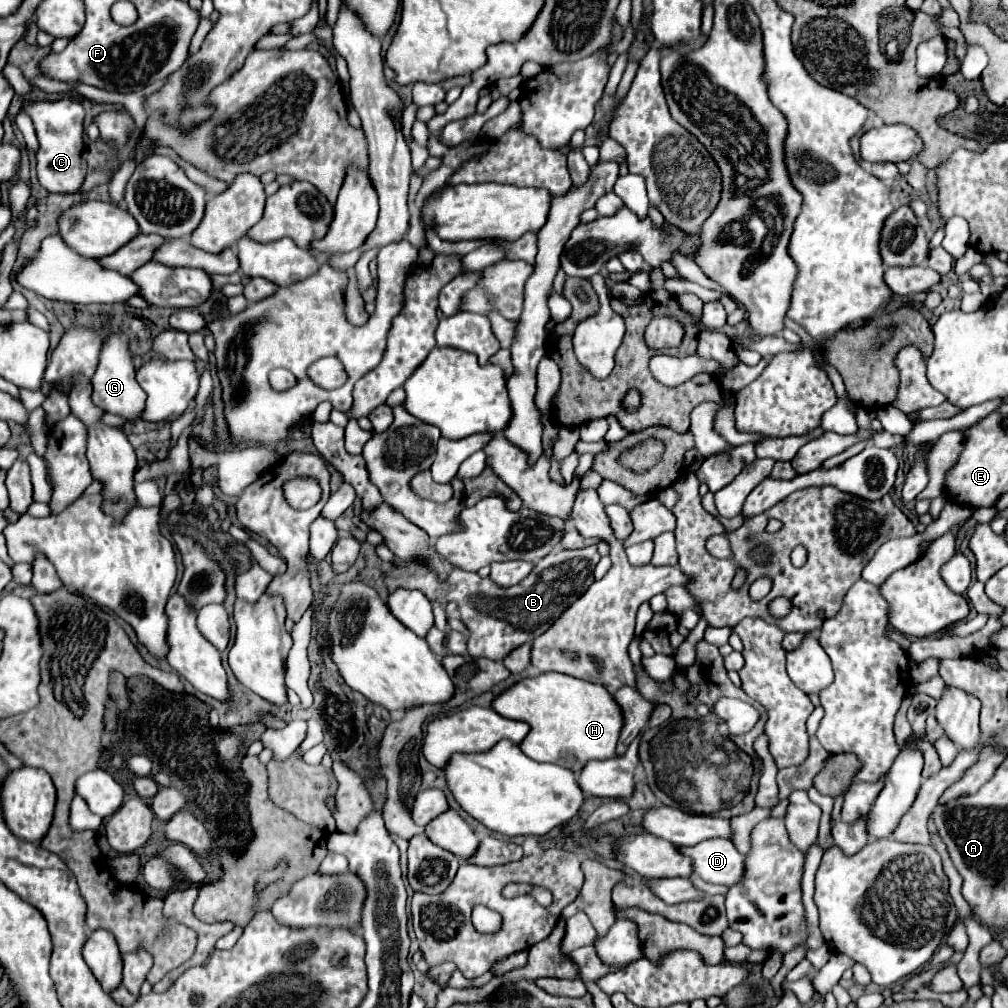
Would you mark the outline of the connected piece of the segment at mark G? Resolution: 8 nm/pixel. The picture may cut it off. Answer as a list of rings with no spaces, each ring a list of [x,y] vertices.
[[[119,331],[107,333],[101,347],[101,355],[99,355],[99,365],[95,375],[91,377],[91,383],[93,383],[95,405],[103,407],[107,413],[121,415],[127,421],[139,419],[139,413],[143,411],[143,405],[145,405],[145,393],[135,381],[135,365],[129,351],[129,337],[125,333],[119,333]]]

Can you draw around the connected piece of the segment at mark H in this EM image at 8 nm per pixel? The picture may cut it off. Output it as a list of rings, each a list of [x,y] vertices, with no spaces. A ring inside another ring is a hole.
[[[541,673],[509,687],[493,701],[493,709],[507,719],[527,721],[531,733],[519,745],[527,757],[543,763],[563,765],[579,773],[593,759],[611,759],[623,729],[623,711],[613,695],[595,683],[559,673]]]

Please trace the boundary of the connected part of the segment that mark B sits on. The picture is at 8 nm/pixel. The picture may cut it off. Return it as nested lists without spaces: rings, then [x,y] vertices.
[[[589,545],[583,549],[563,549],[559,553],[551,553],[537,561],[533,571],[515,587],[503,589],[501,585],[481,579],[477,573],[461,571],[453,567],[445,581],[439,581],[425,565],[411,565],[411,561],[395,559],[391,567],[385,571],[383,581],[389,593],[395,589],[419,589],[431,601],[439,603],[457,603],[461,621],[469,629],[467,651],[471,657],[487,657],[491,661],[503,661],[515,647],[533,641],[539,633],[545,633],[575,599],[579,599],[593,579],[593,567],[599,563],[601,555],[597,545]]]

